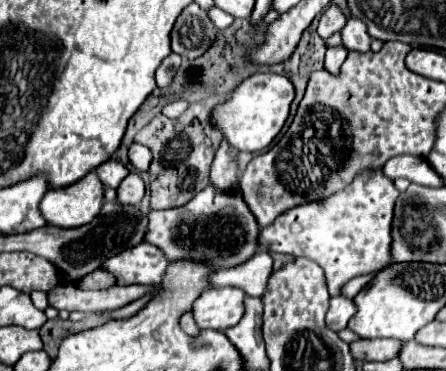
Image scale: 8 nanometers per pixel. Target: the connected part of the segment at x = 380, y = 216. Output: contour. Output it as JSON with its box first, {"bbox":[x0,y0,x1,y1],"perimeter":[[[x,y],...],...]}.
{"bbox":[260,170,398,296],"perimeter":[[[382,170],[362,172],[346,190],[336,192],[328,200],[302,204],[280,214],[278,220],[260,232],[260,244],[266,250],[306,256],[320,264],[330,296],[338,296],[348,280],[376,272],[392,262],[392,218],[398,194]]]}

